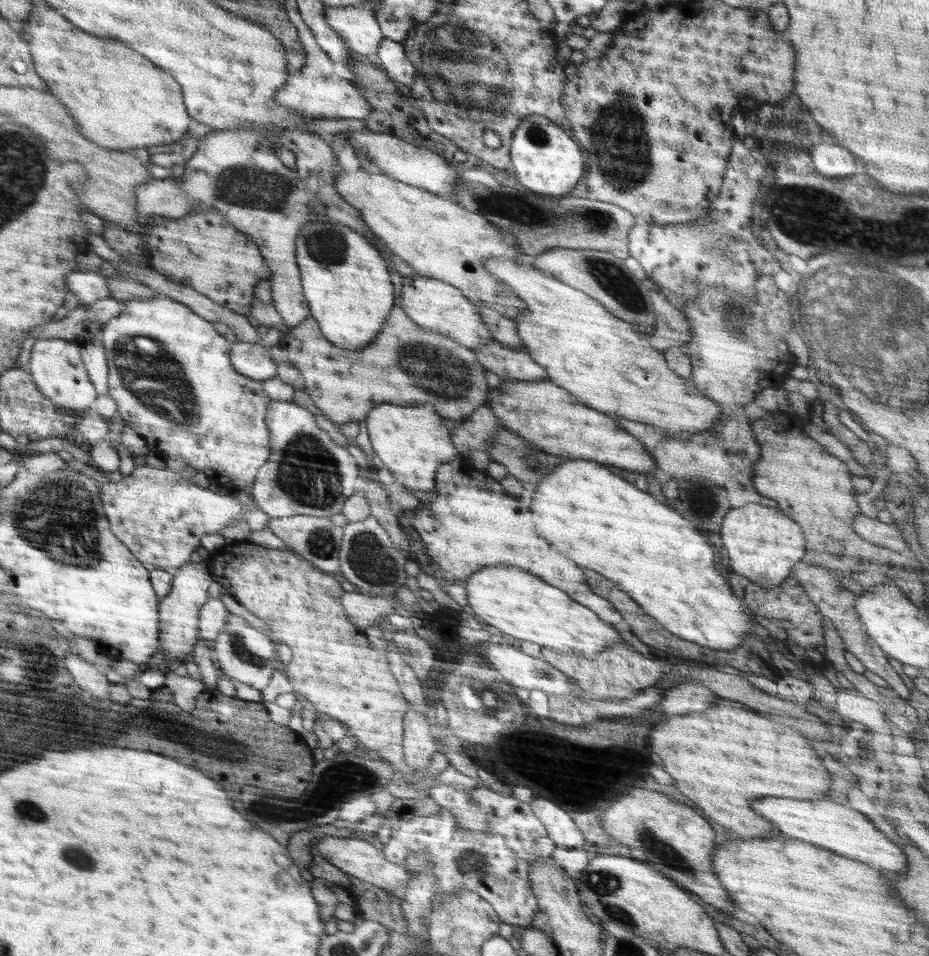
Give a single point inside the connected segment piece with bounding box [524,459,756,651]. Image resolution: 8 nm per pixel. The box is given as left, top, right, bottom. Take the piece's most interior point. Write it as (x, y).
(597, 519)

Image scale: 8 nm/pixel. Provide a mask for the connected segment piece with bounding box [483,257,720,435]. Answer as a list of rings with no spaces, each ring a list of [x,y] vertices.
[[[506,257],[484,259],[483,266],[512,288],[516,296],[527,305],[527,313],[514,318],[524,350],[532,360],[544,367],[550,381],[573,394],[578,402],[610,416],[624,417],[661,428],[668,435],[707,435],[713,432],[720,414],[718,405],[700,392],[692,379],[678,376],[667,365],[662,351],[652,348],[638,327],[616,318],[601,302],[592,300],[585,292],[564,284],[564,281],[536,267],[523,265]]]

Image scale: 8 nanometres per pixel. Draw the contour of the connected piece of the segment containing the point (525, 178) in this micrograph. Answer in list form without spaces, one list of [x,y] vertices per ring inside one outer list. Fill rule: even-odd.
[[[529,115],[518,125],[512,136],[510,156],[514,180],[518,176],[520,186],[526,186],[534,192],[560,196],[570,192],[574,186],[580,186],[584,172],[583,153],[576,140],[560,125],[550,122],[540,115]]]

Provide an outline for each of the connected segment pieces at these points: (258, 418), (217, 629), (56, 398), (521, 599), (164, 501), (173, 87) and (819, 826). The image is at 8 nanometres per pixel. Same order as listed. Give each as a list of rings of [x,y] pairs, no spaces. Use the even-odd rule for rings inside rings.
[[[158,294],[151,299],[141,299],[138,297],[123,301],[122,312],[113,319],[110,319],[107,323],[104,323],[97,339],[100,339],[105,348],[105,357],[109,372],[107,392],[116,401],[118,413],[125,421],[125,424],[128,424],[132,430],[135,430],[145,440],[151,452],[162,455],[164,458],[179,457],[190,465],[194,464],[194,468],[202,470],[214,484],[226,484],[226,486],[228,484],[234,484],[238,489],[242,490],[246,486],[252,486],[254,484],[258,469],[268,460],[271,453],[270,435],[265,416],[272,400],[264,392],[262,381],[248,378],[232,368],[229,359],[229,350],[231,349],[232,343],[216,332],[213,322],[198,316],[198,314],[192,312],[189,306],[175,301],[166,295]],[[234,446],[252,446],[252,448],[260,448],[260,450],[234,450]],[[216,454],[222,456],[218,460],[226,460],[232,454],[232,464],[236,464],[236,466],[202,466],[202,464],[214,464],[214,460],[216,460],[214,456]]]
[[[210,597],[199,610],[199,638],[212,643],[224,630],[228,610],[219,598]]]
[[[64,337],[37,339],[27,344],[26,351],[30,352],[28,370],[44,396],[52,400],[56,406],[79,411],[93,409],[98,394],[90,382],[90,377],[81,359],[79,342],[70,341]]]
[[[488,566],[473,572],[464,582],[468,606],[485,624],[498,628],[534,648],[553,648],[557,651],[582,653],[594,658],[608,645],[626,643],[614,626],[602,620],[583,604],[546,582],[512,566]]]
[[[147,464],[144,466],[136,466],[130,475],[124,477],[119,482],[102,484],[100,492],[101,499],[104,501],[105,509],[107,510],[107,520],[111,522],[111,531],[115,534],[115,536],[131,550],[132,554],[134,554],[140,562],[149,564],[150,569],[161,568],[173,576],[178,572],[178,569],[182,565],[190,562],[189,558],[191,554],[201,546],[201,540],[205,535],[219,533],[223,528],[226,528],[226,526],[232,526],[237,520],[242,520],[242,516],[247,510],[247,508],[238,499],[236,499],[234,495],[218,494],[208,488],[192,484],[173,470],[168,468],[158,469]]]
[[[52,8],[32,10],[22,36],[24,40],[28,40],[28,44],[32,44],[32,60],[36,60],[36,72],[40,72],[44,80],[48,80],[48,90],[57,97],[60,104],[70,108],[68,113],[76,121],[76,129],[88,140],[109,149],[126,150],[183,142],[188,138],[191,117],[182,102],[180,86],[172,76],[156,68],[142,54],[126,48],[122,42],[86,34]]]
[[[762,798],[756,800],[750,808],[764,816],[777,830],[790,839],[798,839],[802,842],[814,844],[822,848],[828,848],[836,854],[842,854],[852,860],[876,864],[886,870],[904,870],[906,857],[903,850],[884,835],[882,831],[874,827],[872,821],[856,810],[844,808],[834,802],[824,800],[792,800],[792,798]]]

